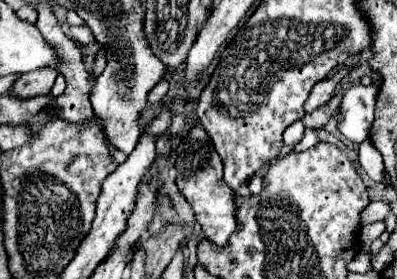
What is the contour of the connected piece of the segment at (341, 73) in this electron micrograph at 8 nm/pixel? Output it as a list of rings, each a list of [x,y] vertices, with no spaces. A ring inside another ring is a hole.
[[[348,66],[340,68],[332,78],[324,79],[316,83],[304,104],[305,111],[312,112],[327,104],[334,94],[337,84],[346,76],[346,74],[348,74]]]

